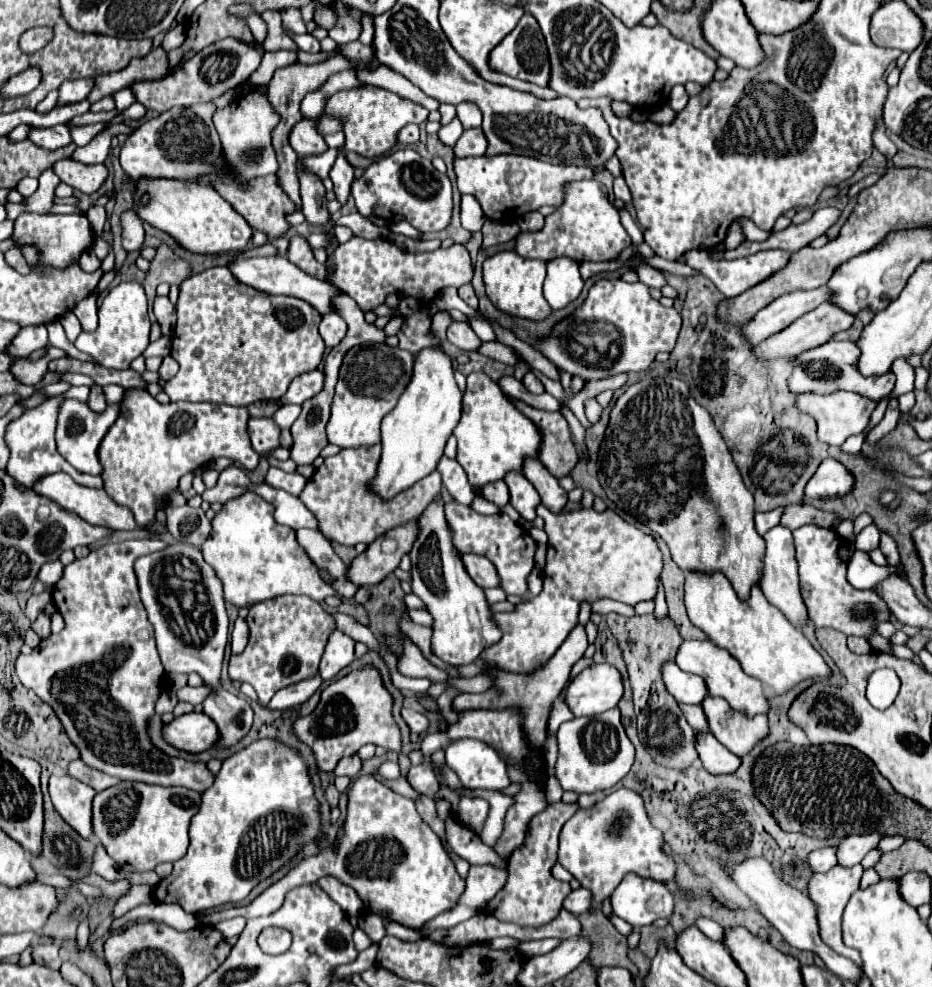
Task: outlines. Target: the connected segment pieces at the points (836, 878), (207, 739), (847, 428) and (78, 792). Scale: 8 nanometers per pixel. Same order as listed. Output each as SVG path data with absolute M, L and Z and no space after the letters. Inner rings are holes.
M860 864L852 866L852 868L842 868L842 866L834 866L830 872L826 874L814 874L810 880L808 880L808 896L810 900L816 904L816 912L818 912L818 926L820 926L820 936L822 940L832 948L836 950L838 954L854 960L854 964L858 964L858 968L862 970L862 958L858 956L858 950L854 948L848 948L844 942L842 942L842 930L840 930L840 920L842 920L842 912L850 900L850 896L858 890L860 886L860 878L862 878L862 872L864 868Z
M190 712L164 724L162 738L178 750L200 754L214 746L218 728L204 712Z
M836 392L836 394L830 394L830 396L798 394L796 406L802 412L808 412L808 414L812 414L816 418L816 422L818 422L818 438L822 442L826 442L826 444L832 444L832 446L842 446L842 442L848 436L866 432L868 422L870 422L870 414L876 408L876 404L872 400L868 400L868 398L860 396L860 394L854 394L854 392Z
M72 776L50 778L50 798L58 814L82 838L92 836L92 798L94 790Z

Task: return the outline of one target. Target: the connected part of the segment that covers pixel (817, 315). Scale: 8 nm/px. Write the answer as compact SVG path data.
M824 302L816 310L798 318L794 324L790 324L782 332L766 338L762 344L758 344L754 348L754 352L756 352L756 356L762 356L762 358L778 358L778 356L790 356L790 354L796 356L796 354L802 354L810 348L818 348L818 346L826 344L834 334L838 334L842 330L848 330L852 324L854 324L854 314L842 312L842 308L838 308L836 304Z

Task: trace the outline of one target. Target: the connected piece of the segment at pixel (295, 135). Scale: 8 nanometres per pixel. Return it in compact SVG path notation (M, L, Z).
M303 118L292 128L290 140L298 156L312 156L312 154L322 154L328 150L324 138L316 132L316 124L318 119Z

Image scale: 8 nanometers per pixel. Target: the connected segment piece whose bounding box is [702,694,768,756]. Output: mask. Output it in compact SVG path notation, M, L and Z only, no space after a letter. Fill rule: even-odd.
M710 694L706 696L706 700L702 700L702 708L710 732L736 756L750 752L754 744L768 734L768 720L764 714L746 718L744 712L732 710L726 700Z

